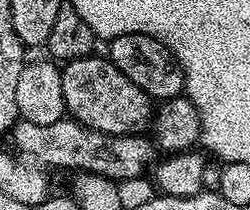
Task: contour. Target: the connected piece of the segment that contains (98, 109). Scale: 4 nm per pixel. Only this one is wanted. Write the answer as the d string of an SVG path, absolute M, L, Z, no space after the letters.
M91 54L85 59L70 59L61 67L66 112L85 127L89 127L93 131L102 131L108 135L131 135L144 132L144 127L146 130L150 126L155 114L154 100L150 99L149 94L143 89L139 89L139 85L135 85L135 81L123 77L123 73L119 73L119 69L115 69L115 65L109 62L108 58L97 58L96 54Z

